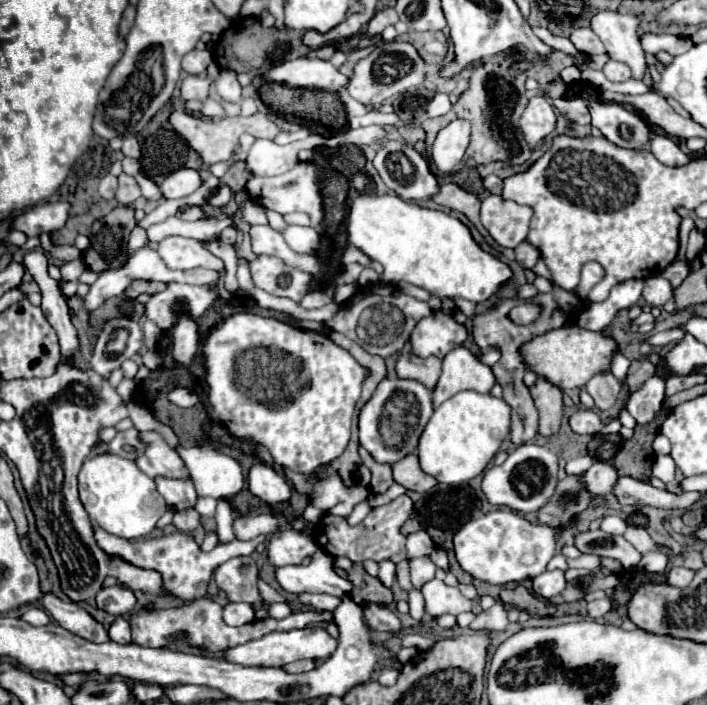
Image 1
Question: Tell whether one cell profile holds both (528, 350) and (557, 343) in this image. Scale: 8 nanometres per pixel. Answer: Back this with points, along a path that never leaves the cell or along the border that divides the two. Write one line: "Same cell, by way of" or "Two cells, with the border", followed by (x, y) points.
Same cell, by way of (542, 348)

